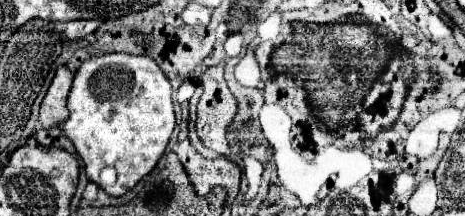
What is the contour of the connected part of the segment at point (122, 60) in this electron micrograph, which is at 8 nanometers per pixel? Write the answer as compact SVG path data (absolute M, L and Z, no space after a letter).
M106 53L86 59L74 75L68 95L70 117L60 123L84 161L86 175L110 197L120 197L148 175L166 151L174 131L172 89L150 57Z

